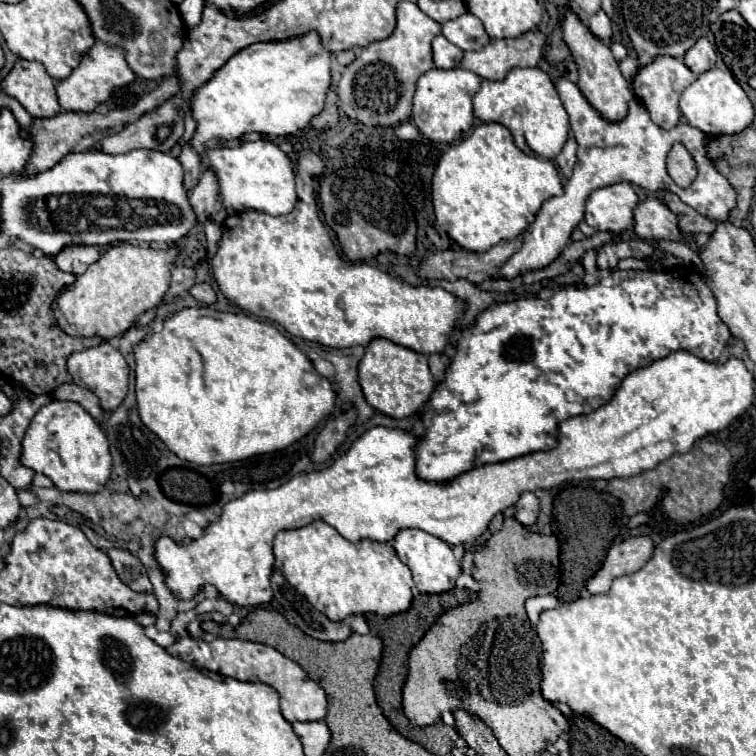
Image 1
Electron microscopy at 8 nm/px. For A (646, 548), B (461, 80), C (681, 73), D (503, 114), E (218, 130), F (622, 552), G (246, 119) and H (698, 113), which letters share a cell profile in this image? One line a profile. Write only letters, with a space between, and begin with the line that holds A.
A F
B
C
D
E G
H

